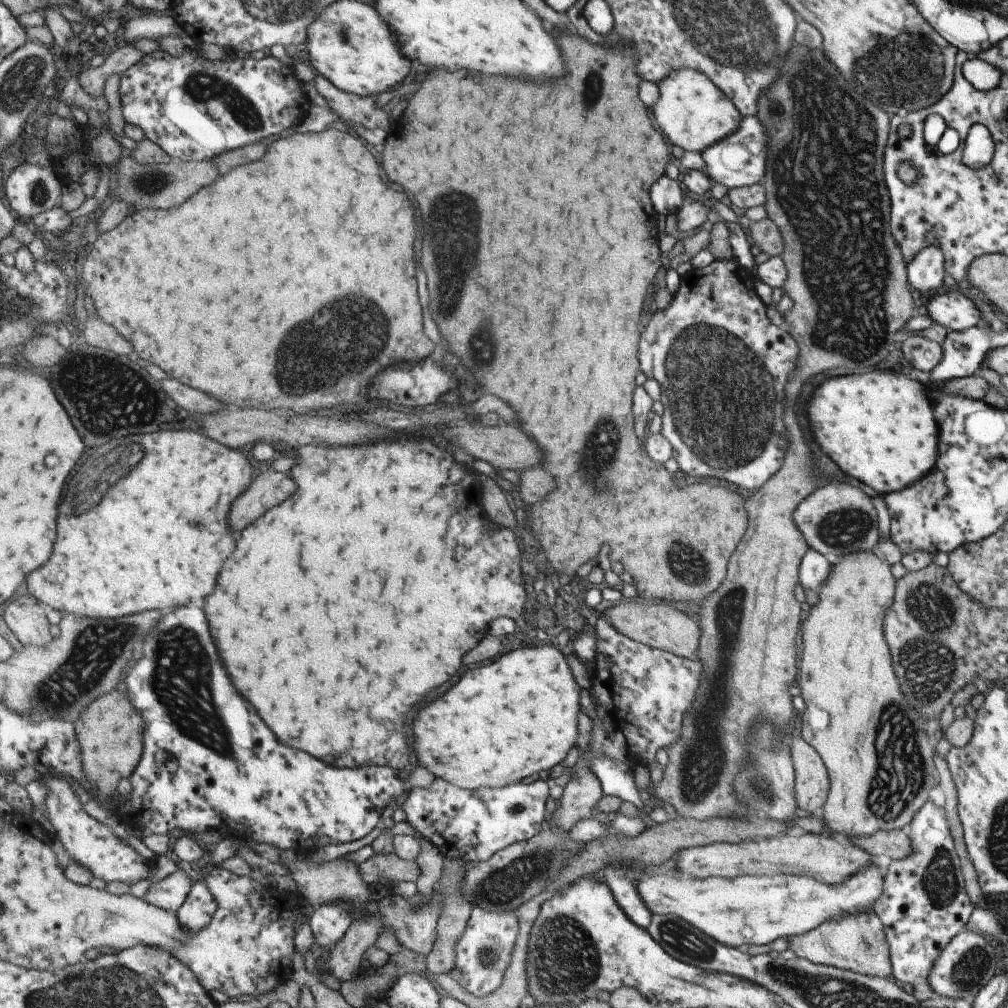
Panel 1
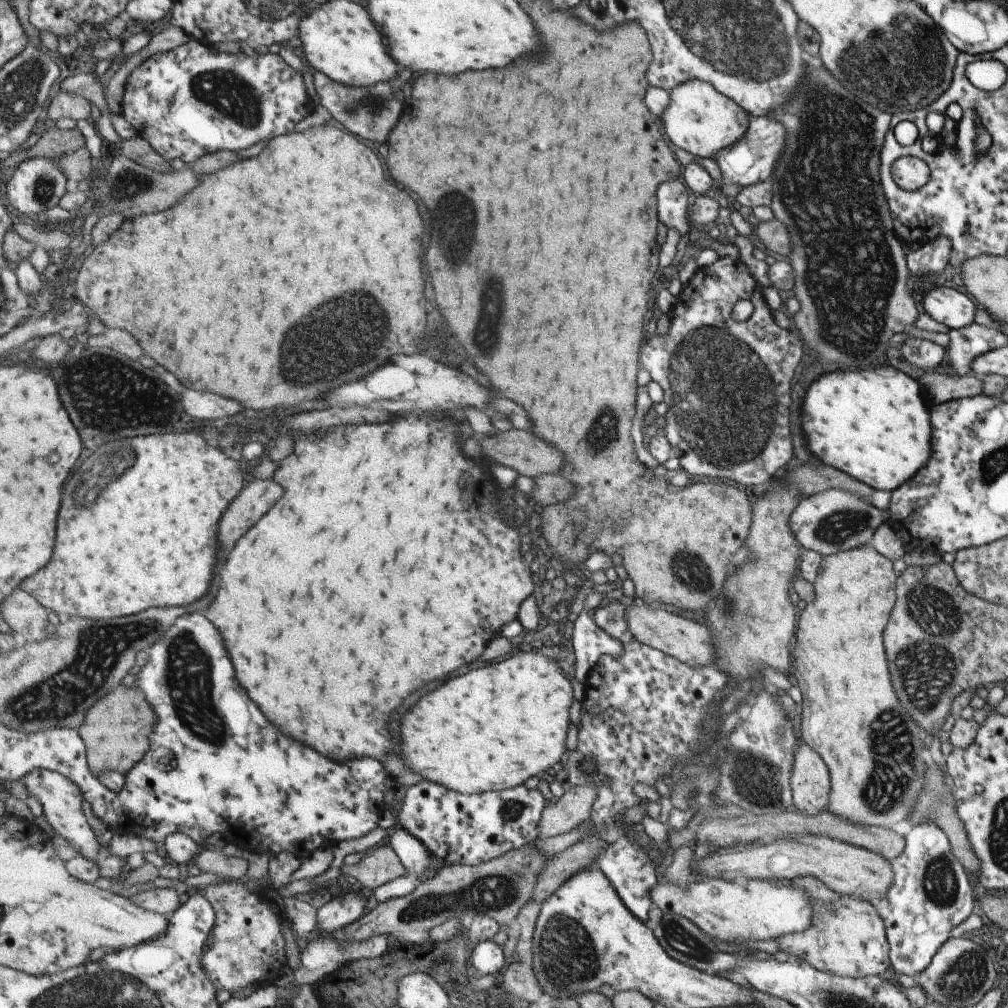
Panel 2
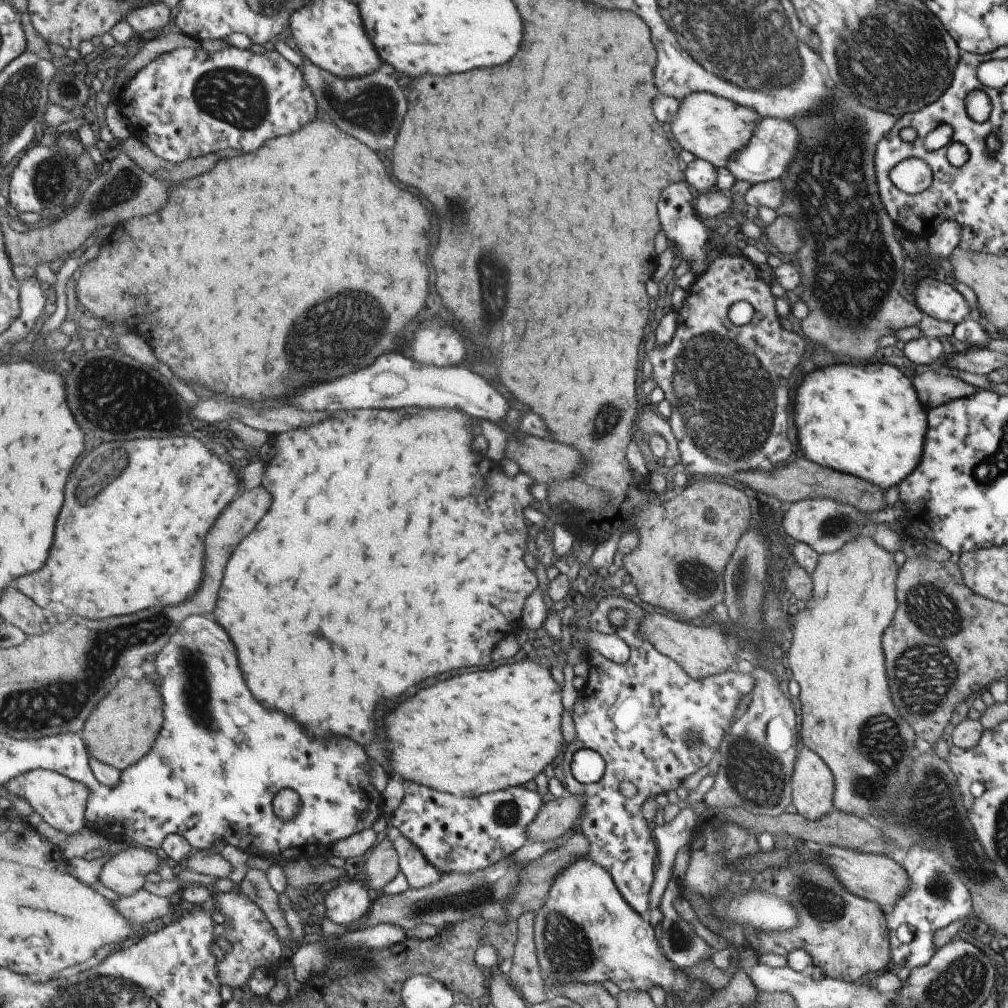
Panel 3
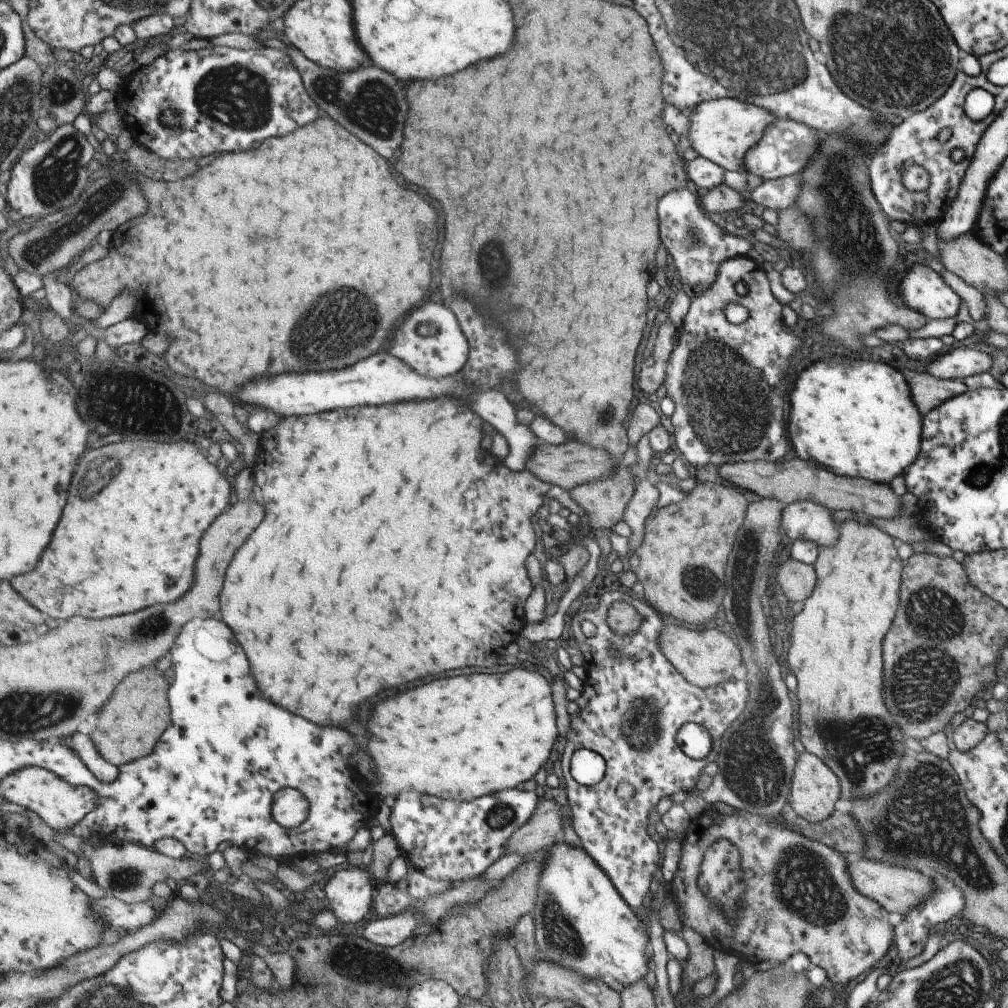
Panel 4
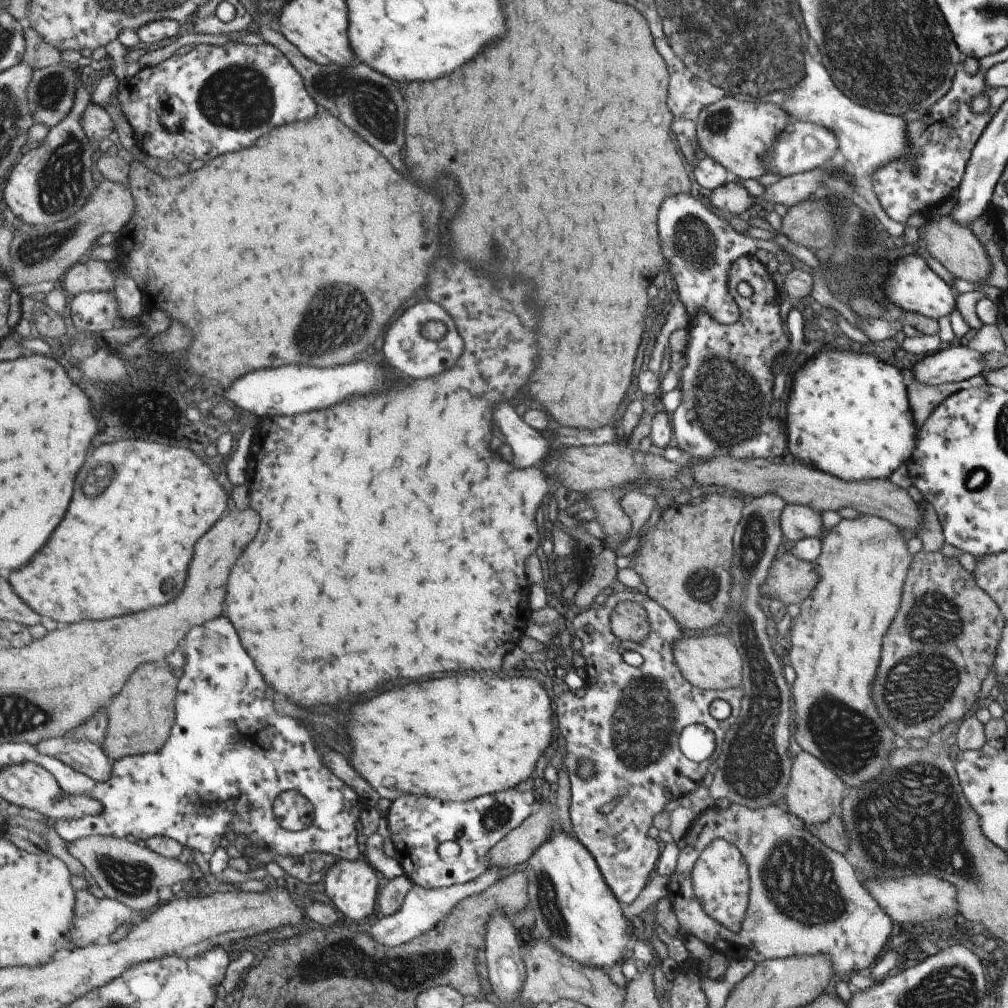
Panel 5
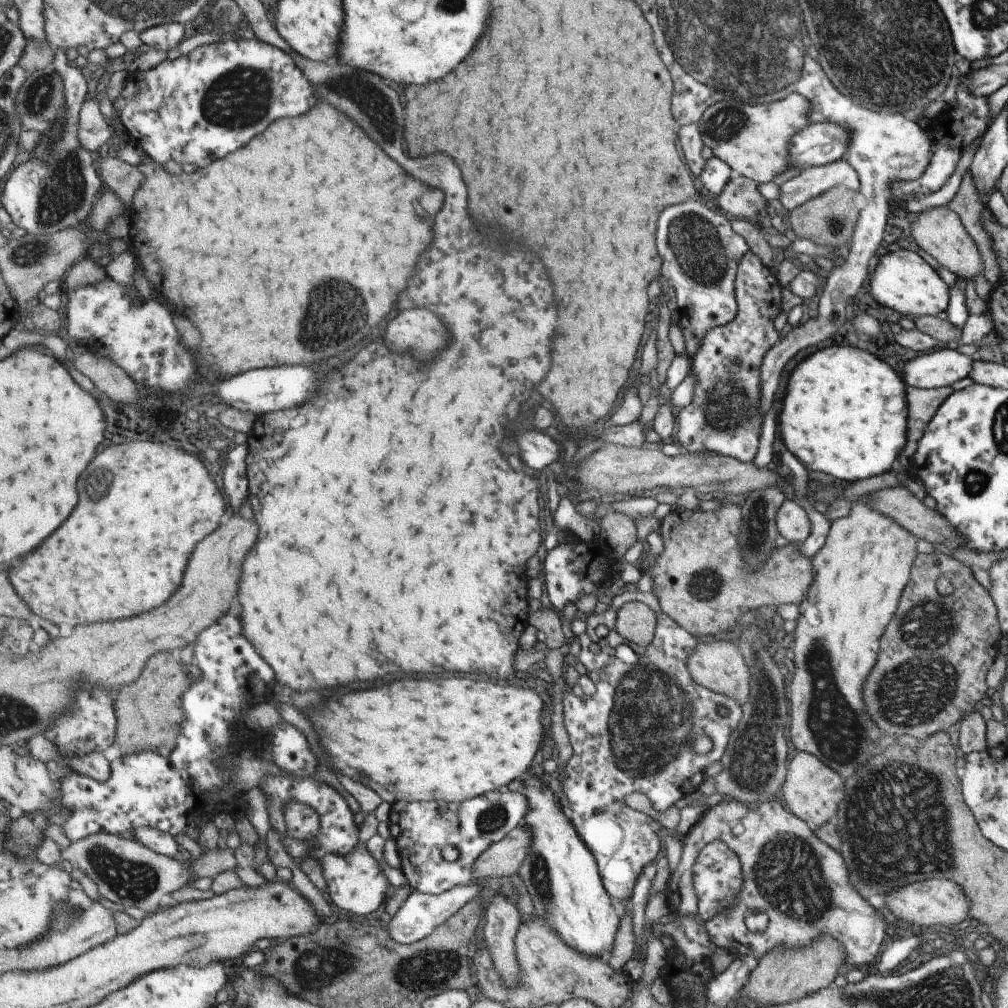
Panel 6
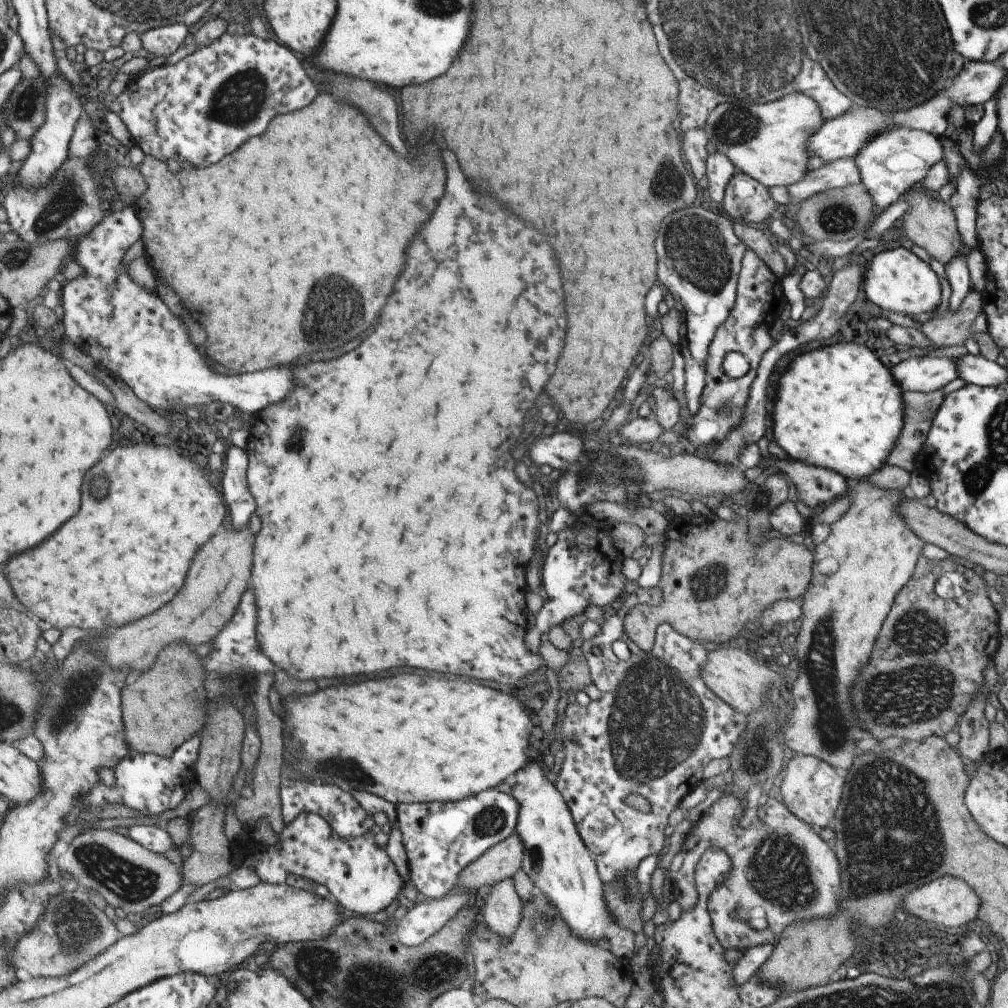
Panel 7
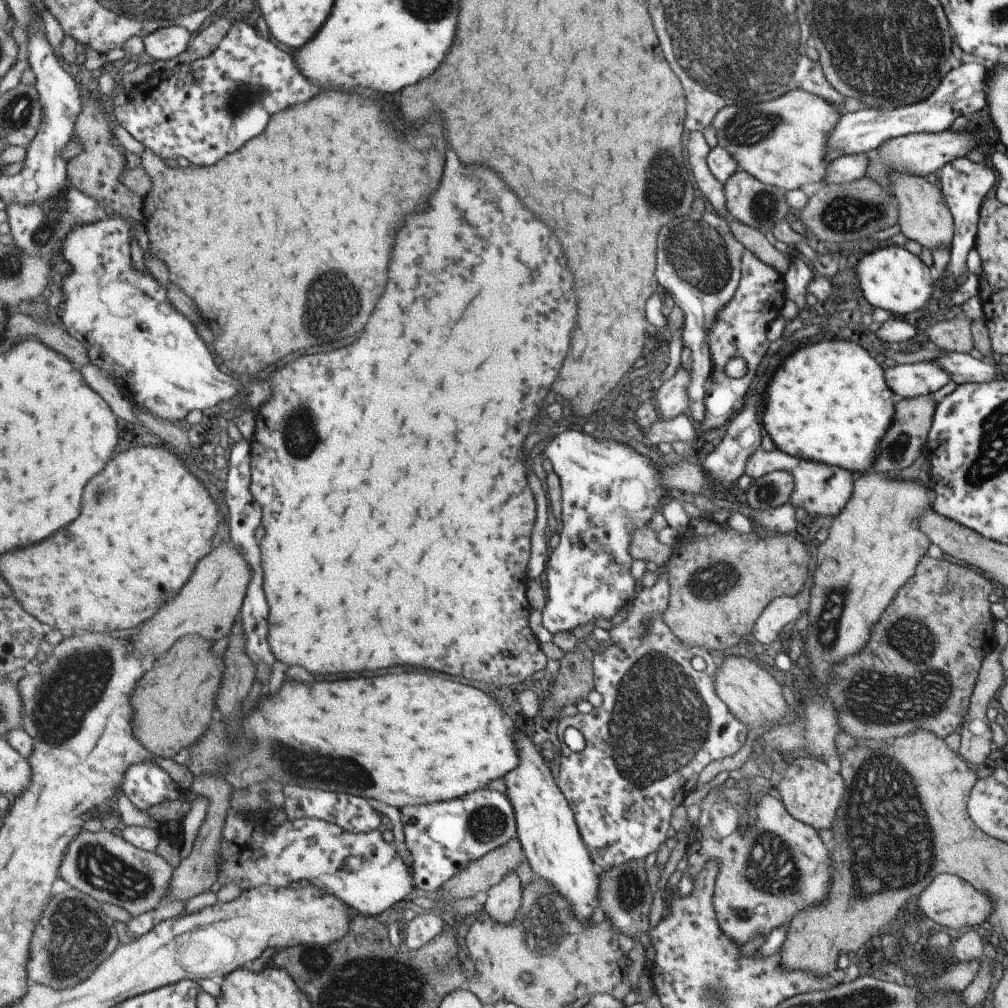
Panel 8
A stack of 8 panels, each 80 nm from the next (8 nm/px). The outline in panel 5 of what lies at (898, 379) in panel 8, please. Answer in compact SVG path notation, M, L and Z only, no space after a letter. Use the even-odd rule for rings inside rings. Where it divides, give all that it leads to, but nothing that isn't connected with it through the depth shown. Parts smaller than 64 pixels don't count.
M954 343L943 345L937 352L924 356L911 368L912 377L926 385L958 383L981 374L985 369L982 354Z

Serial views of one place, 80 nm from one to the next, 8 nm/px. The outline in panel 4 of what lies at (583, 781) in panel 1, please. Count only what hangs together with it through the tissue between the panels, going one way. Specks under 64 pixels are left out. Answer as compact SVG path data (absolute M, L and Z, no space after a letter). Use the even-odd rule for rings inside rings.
M553 799L542 800L532 819L512 836L507 855L533 854L559 842L565 828L561 808Z

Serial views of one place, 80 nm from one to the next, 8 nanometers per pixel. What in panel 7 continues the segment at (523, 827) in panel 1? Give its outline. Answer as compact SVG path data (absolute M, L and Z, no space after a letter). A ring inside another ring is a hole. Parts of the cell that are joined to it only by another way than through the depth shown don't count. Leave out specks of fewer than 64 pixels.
M489 789L460 801L436 801L431 803L403 803L398 808L398 829L394 832L404 836L404 845L411 865L412 882L417 890L433 899L441 899L457 890L460 874L472 862L496 847L501 841L517 833L520 819L520 801L511 792L504 794Z

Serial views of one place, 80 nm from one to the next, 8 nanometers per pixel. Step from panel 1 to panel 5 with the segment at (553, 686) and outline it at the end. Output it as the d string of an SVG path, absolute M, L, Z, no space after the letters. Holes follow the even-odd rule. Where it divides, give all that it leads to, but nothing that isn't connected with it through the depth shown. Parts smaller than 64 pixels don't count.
M453 674L439 680L411 682L353 706L353 722L351 718L347 720L347 734L351 736L353 732L350 766L373 784L382 798L392 802L402 795L413 794L465 803L484 795L511 790L527 778L535 777L539 758L551 746L551 708L547 690L535 678L527 676L493 678L483 674Z

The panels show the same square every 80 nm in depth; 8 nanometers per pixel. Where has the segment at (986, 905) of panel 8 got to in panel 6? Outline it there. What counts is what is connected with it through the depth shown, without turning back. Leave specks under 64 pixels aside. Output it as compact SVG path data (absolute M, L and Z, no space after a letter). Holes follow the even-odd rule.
M930 879L922 882L913 882L913 884L905 884L901 888L893 888L893 892L885 894L885 906L889 906L889 910L897 916L903 918L907 922L915 922L915 924L943 924L943 926L953 926L959 924L965 918L969 917L969 900L965 898L965 894L961 892L961 888L949 879Z

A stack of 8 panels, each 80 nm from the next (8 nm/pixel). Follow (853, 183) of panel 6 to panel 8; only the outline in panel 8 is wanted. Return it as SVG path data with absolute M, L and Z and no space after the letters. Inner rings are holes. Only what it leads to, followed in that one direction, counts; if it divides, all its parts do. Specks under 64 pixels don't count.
M867 153L846 154L835 158L829 162L824 180L819 185L850 183L865 176L869 155Z

